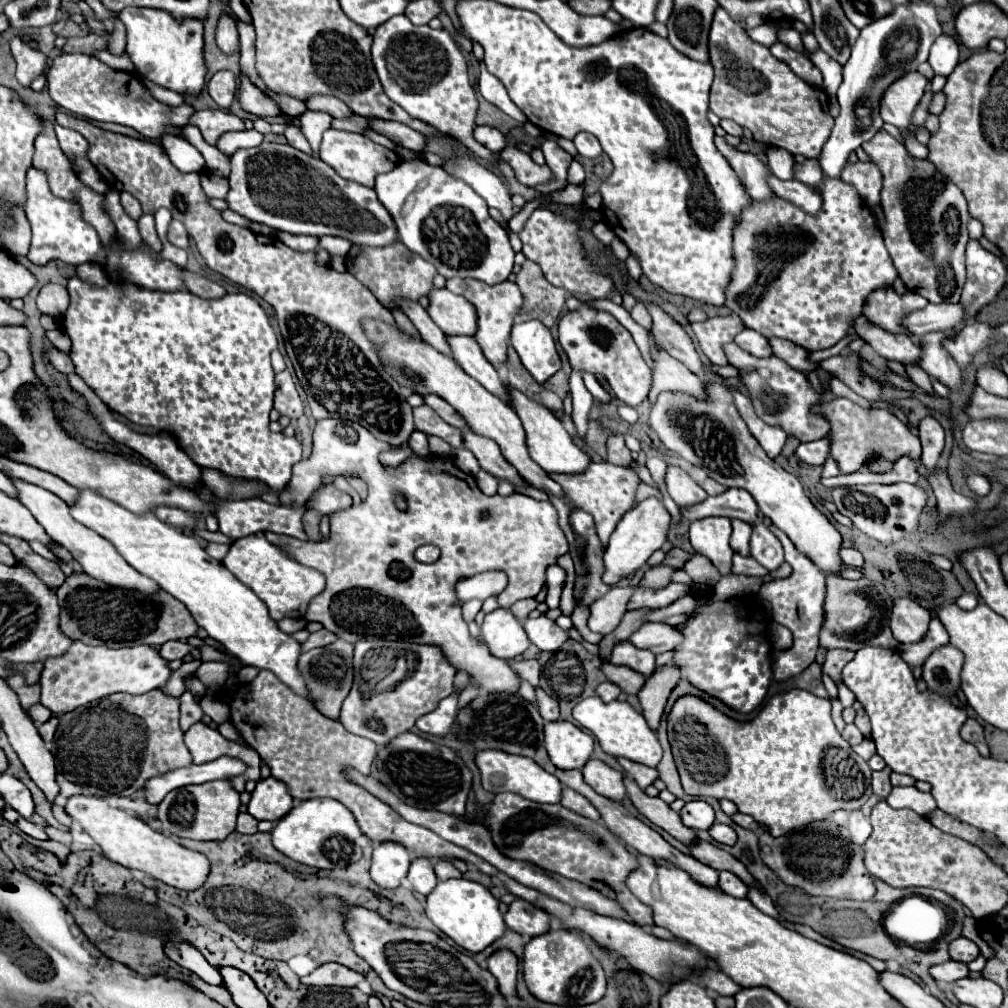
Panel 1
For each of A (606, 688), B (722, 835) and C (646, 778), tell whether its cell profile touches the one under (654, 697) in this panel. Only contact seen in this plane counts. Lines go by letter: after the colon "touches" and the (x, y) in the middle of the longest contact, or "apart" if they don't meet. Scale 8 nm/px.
A: apart
B: apart
C: apart

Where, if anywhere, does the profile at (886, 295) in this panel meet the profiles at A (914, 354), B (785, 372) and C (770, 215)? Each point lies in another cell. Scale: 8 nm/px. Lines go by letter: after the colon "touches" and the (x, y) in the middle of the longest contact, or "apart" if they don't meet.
A: touches (889, 331)
B: apart
C: touches (869, 295)

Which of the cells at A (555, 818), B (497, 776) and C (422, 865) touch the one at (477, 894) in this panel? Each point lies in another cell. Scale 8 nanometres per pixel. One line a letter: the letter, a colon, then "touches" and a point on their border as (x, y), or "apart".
A: apart
B: apart
C: touches (431, 890)

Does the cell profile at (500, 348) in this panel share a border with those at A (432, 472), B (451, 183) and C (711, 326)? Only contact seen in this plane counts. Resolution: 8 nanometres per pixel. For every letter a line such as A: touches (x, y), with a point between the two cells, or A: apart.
A: apart
B: touches (477, 279)
C: apart

